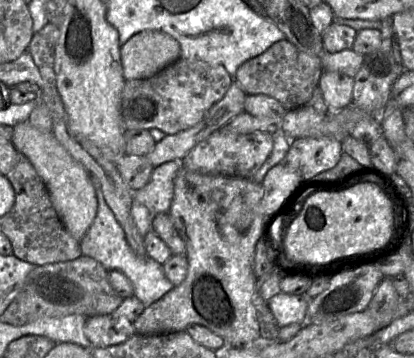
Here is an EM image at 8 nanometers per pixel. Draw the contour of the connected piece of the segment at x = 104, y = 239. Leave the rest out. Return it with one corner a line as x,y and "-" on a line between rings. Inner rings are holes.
95,184
98,199
97,215
83,238
79,241
81,253
103,265
108,271
122,272
133,284
134,296
145,306
149,306
169,293
175,286
165,276
161,264
150,257
140,257
131,248
126,234
107,205
99,184

